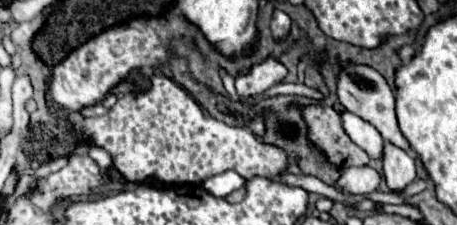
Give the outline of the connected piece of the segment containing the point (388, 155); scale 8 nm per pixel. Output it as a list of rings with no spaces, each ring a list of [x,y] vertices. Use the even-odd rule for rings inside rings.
[[[384,141],[382,149],[382,165],[384,165],[384,177],[390,189],[404,191],[406,185],[410,185],[416,177],[414,157],[406,153],[404,149]]]

